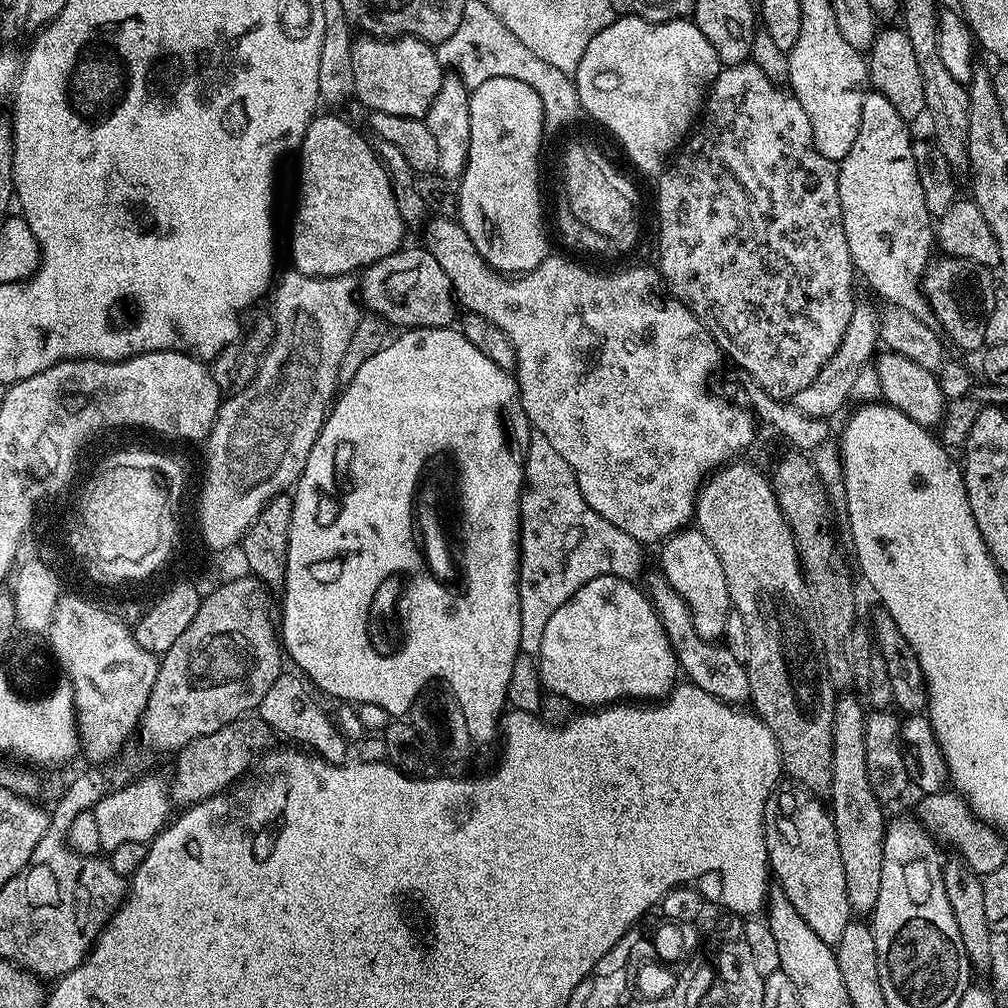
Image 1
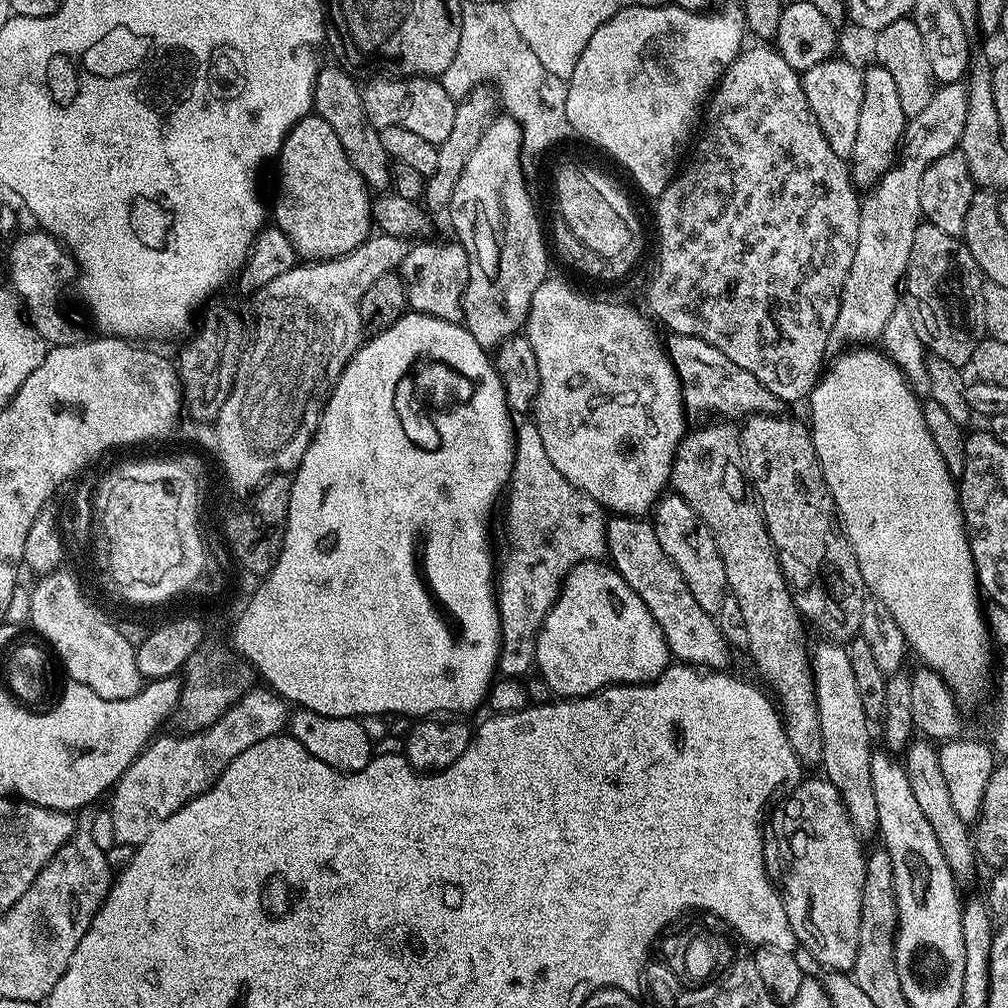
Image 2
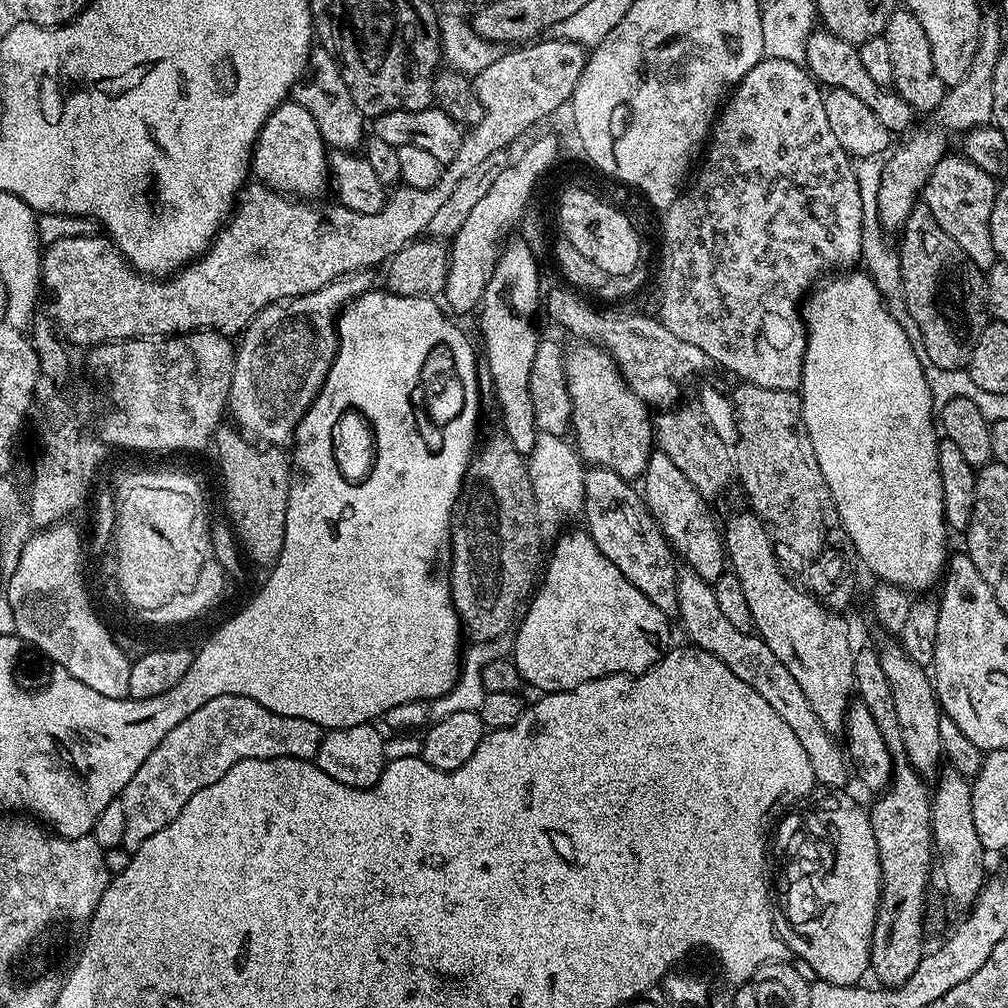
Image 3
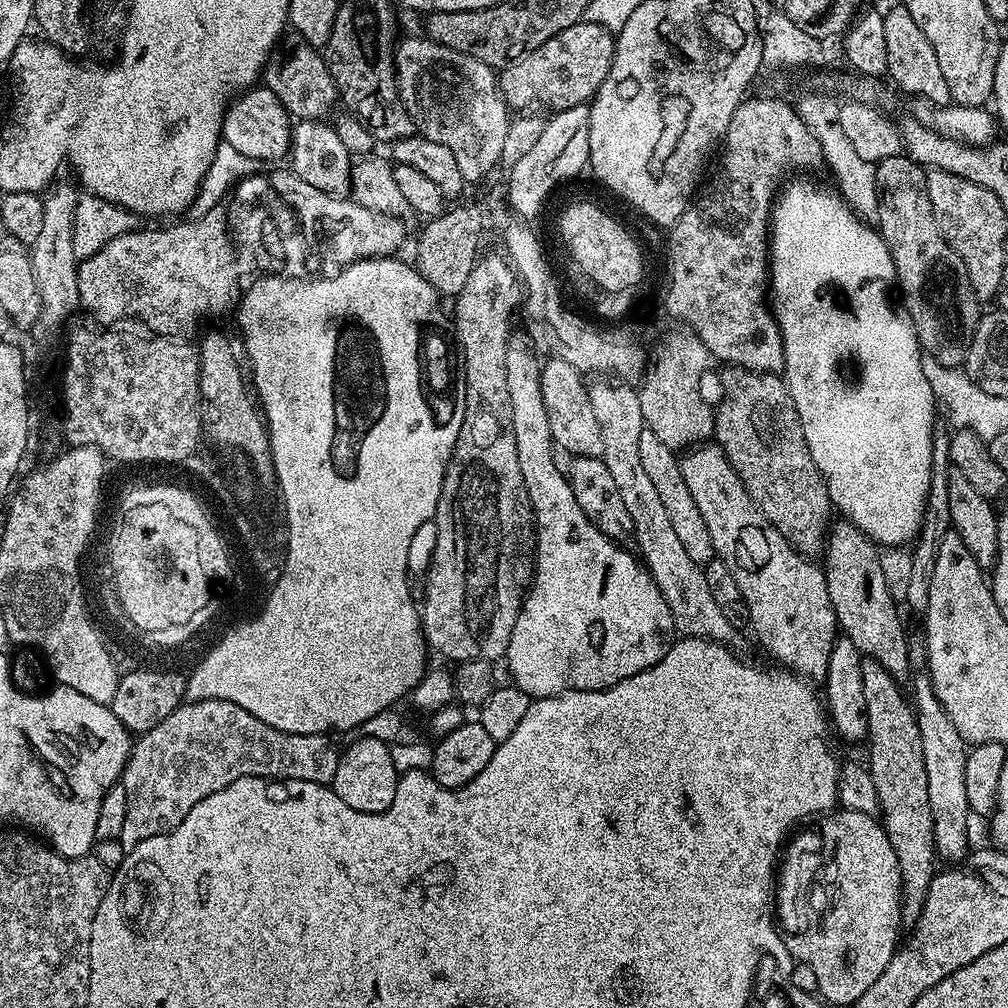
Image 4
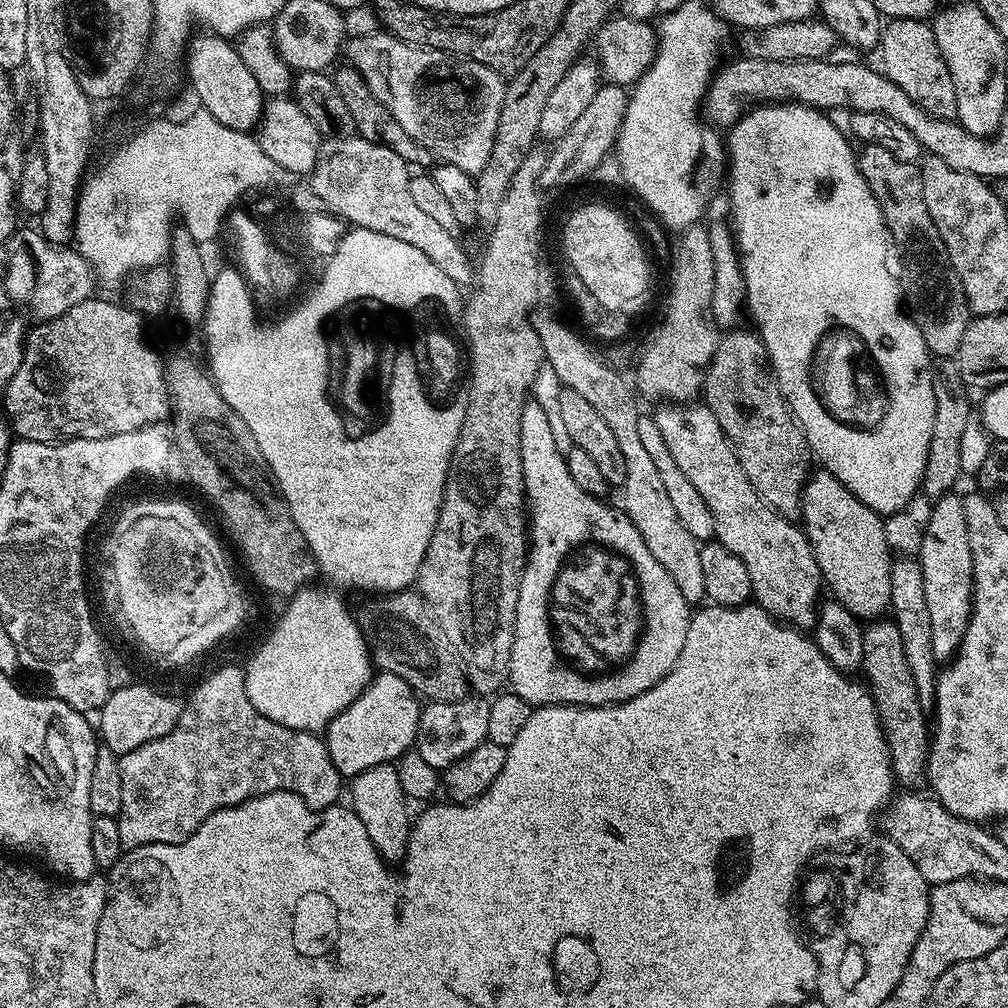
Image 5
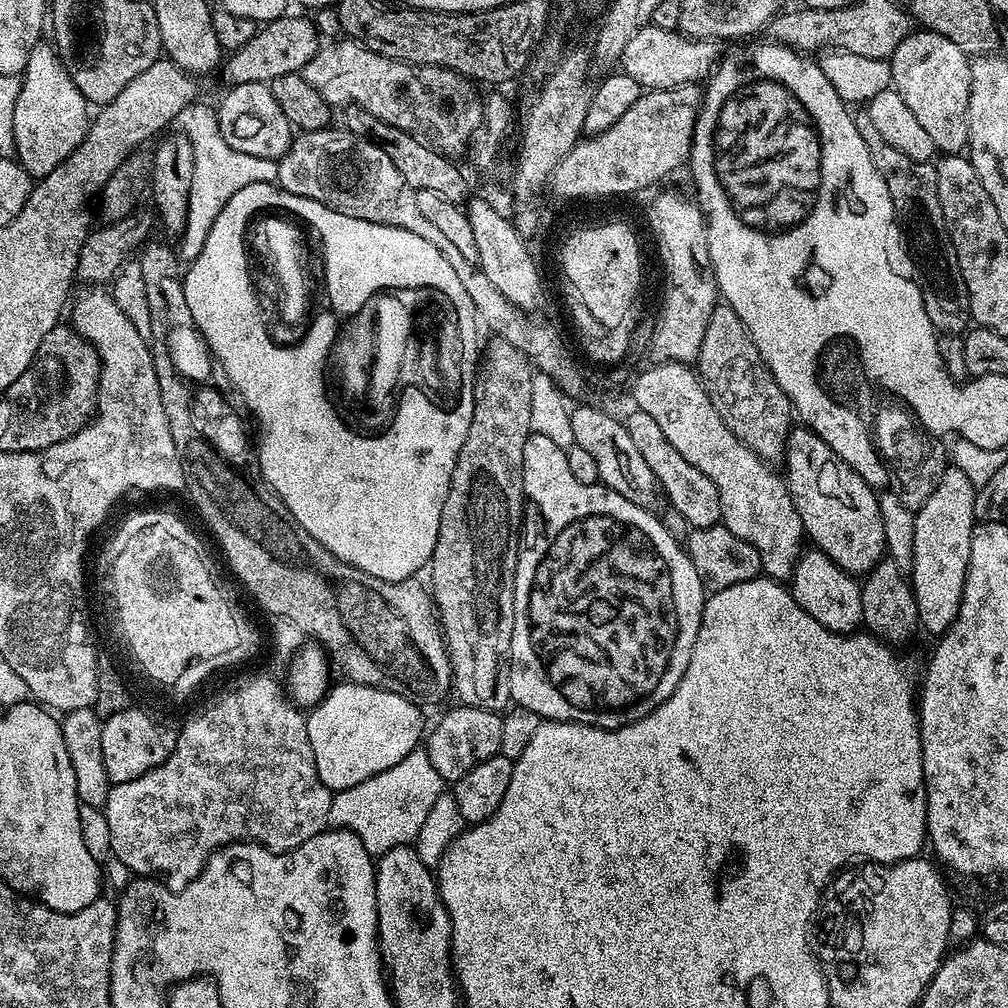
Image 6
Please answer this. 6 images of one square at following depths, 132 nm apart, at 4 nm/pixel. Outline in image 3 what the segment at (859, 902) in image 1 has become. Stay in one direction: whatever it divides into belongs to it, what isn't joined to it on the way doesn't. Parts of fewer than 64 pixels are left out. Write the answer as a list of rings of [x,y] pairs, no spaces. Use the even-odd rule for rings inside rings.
[[[751,510],[743,511],[729,518],[728,525],[723,525],[722,535],[727,563],[734,569],[738,582],[742,582],[746,603],[750,605],[753,629],[798,681],[822,726],[833,734],[843,733],[848,705],[856,691],[856,652],[845,617],[821,604],[781,568],[764,521]]]

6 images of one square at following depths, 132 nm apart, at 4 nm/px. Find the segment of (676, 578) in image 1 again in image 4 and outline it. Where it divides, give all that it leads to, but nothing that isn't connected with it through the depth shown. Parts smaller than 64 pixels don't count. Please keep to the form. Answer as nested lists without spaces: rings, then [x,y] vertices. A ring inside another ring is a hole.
[[[647,430],[638,441],[638,451],[642,457],[642,467],[646,469],[650,482],[654,482],[654,490],[658,490],[658,498],[662,498],[662,506],[666,506],[666,514],[670,514],[670,523],[674,525],[674,531],[682,541],[686,555],[695,564],[707,566],[709,562],[717,559],[714,542],[710,542],[710,530],[706,530],[706,522],[698,511],[698,502],[694,502],[694,497],[686,487],[686,478],[682,478],[677,453],[670,446],[666,446],[666,442],[661,442],[655,434]]]

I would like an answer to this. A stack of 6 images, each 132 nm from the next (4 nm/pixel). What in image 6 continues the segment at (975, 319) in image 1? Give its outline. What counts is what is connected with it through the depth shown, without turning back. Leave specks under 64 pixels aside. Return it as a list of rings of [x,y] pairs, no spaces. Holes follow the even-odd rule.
[[[857,111],[854,119],[858,134],[862,134],[862,142],[866,142],[866,150],[870,150],[870,158],[878,174],[882,174],[882,182],[886,182],[886,190],[890,190],[892,210],[899,231],[901,228],[908,239],[908,252],[916,263],[914,276],[920,285],[922,302],[926,306],[926,314],[930,314],[930,322],[936,327],[937,333],[963,333],[972,319],[970,298],[948,233],[946,218],[942,214],[942,202],[938,202],[935,167],[931,163],[914,162],[914,158],[906,158],[906,154],[894,150],[894,146],[890,146],[890,142],[878,134],[874,122],[870,122],[868,111]]]

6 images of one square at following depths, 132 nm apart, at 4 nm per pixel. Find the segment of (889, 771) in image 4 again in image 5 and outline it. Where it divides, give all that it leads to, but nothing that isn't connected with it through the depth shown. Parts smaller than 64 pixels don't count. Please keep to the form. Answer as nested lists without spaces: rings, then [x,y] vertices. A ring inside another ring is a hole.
[[[881,618],[869,623],[864,629],[862,642],[863,679],[872,693],[876,704],[876,713],[884,731],[884,741],[888,747],[888,757],[892,763],[892,774],[897,785],[905,784],[905,789],[912,790],[915,784],[923,785],[928,771],[928,746],[930,726],[924,722],[926,710],[918,702],[914,686],[914,676],[906,663],[906,653],[902,647],[902,634],[891,618]]]

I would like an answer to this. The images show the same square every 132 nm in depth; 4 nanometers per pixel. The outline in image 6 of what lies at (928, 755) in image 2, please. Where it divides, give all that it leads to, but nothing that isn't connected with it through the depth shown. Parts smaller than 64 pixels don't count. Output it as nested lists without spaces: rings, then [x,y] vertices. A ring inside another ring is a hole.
[[[803,426],[793,427],[788,434],[782,468],[786,473],[788,493],[798,510],[798,518],[802,518],[804,535],[812,540],[815,548],[857,578],[885,559],[877,493],[854,469],[846,466],[846,462],[818,438],[818,434]]]

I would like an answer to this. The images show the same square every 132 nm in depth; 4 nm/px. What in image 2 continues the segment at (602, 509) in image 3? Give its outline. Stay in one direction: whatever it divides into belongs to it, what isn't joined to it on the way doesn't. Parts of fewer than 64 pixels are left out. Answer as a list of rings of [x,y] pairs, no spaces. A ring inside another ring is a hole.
[[[613,515],[606,524],[606,538],[612,567],[626,578],[630,590],[646,602],[646,610],[654,614],[654,622],[658,622],[658,630],[662,630],[666,638],[669,653],[679,663],[691,664],[701,670],[727,669],[734,655],[733,649],[716,624],[715,615],[698,606],[678,566],[666,558],[666,550],[662,550],[658,542],[655,523],[638,516]]]

